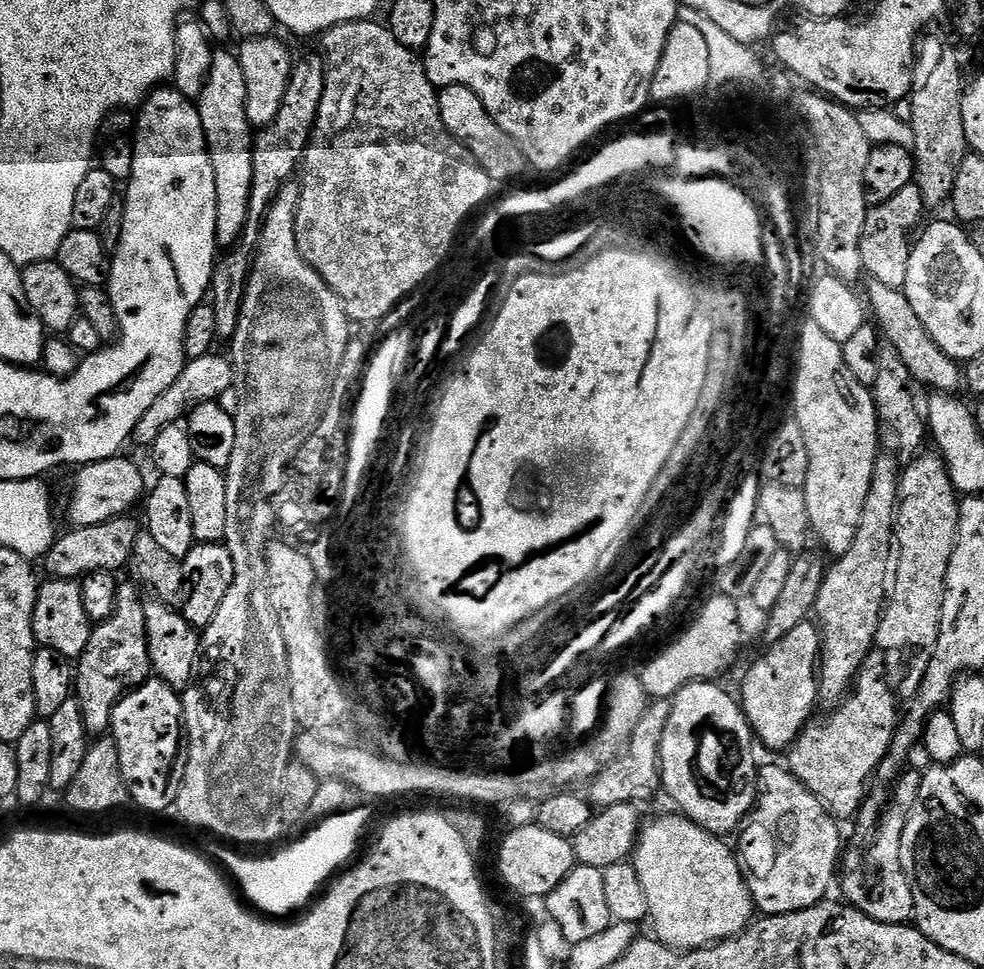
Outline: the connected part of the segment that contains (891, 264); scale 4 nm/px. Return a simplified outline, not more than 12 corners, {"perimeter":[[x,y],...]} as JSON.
{"perimeter":[[916,183],[869,207],[864,272],[903,289],[910,239],[925,215]]}

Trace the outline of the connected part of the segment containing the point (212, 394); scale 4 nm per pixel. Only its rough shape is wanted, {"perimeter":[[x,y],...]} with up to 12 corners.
{"perimeter":[[213,350],[185,363],[150,402],[131,443],[145,450],[199,404],[219,401],[236,370]]}

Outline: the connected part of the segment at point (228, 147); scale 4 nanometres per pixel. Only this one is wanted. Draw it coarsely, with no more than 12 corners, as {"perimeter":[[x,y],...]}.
{"perimeter":[[235,51],[195,101],[214,166],[216,247],[241,243],[254,129]]}

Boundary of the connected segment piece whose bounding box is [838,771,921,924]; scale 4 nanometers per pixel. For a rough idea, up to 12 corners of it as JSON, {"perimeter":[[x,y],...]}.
{"perimeter":[[921,773],[896,784],[861,860],[838,888],[870,918],[907,924],[916,907],[902,870],[900,831]]}

